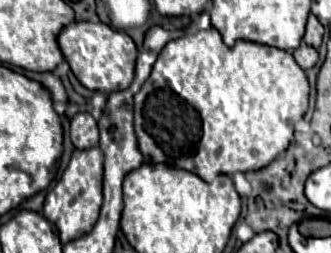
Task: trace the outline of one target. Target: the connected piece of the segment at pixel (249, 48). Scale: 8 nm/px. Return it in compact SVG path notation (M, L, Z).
M210 27L206 31L196 31L192 35L184 35L180 39L170 41L158 55L154 67L152 67L152 75L148 77L148 81L142 85L142 89L134 95L134 129L138 133L138 141L140 141L140 149L142 155L148 157L154 163L168 163L174 165L178 169L186 169L190 173L196 173L198 177L202 177L204 181L212 181L216 175L226 173L232 175L236 171L258 171L262 167L266 167L274 157L278 157L282 151L286 151L286 147L292 141L294 135L294 125L304 117L306 109L309 106L310 86L304 69L294 61L292 53L278 49L278 47L268 47L262 43L254 43L254 41L238 41L232 49L224 45L222 35L218 29Z

